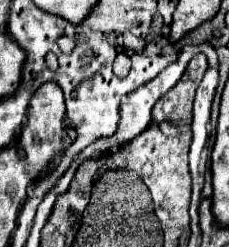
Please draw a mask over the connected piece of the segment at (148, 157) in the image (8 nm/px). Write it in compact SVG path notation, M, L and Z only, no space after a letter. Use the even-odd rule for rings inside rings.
M197 54L187 64L181 80L165 96L161 96L159 102L155 104L149 128L145 128L139 136L135 136L131 142L127 142L125 146L119 148L119 152L121 152L121 164L119 166L135 170L149 184L149 188L155 192L155 198L183 198L183 190L175 190L171 186L169 170L167 170L167 174L163 174L165 180L155 182L155 178L149 176L151 172L145 170L145 168L149 168L151 164L165 164L169 168L171 168L171 164L187 164L187 152L189 152L189 144L191 144L193 98L195 98L195 90L201 82L205 70L207 70L207 58L205 58L205 54ZM153 186L157 186L157 188L153 188Z

